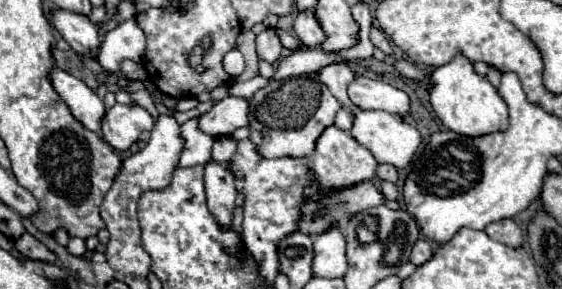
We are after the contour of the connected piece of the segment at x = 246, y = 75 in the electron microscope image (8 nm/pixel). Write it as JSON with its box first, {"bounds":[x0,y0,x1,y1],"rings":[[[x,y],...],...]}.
{"bounds":[231,28,259,83],"rings":[[[242,28],[240,35],[237,37],[237,48],[244,55],[246,68],[243,74],[231,77],[234,83],[250,80],[259,74],[258,56],[255,47],[256,35],[251,29]]]}

